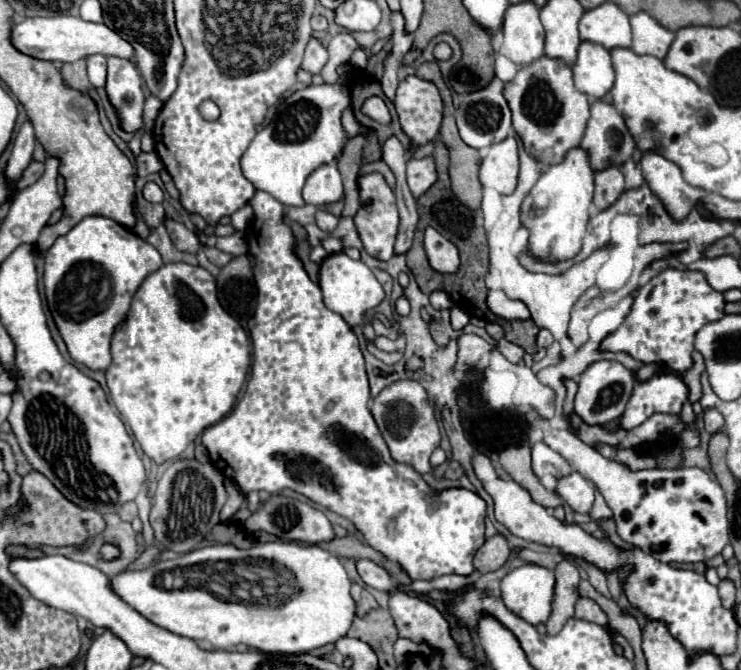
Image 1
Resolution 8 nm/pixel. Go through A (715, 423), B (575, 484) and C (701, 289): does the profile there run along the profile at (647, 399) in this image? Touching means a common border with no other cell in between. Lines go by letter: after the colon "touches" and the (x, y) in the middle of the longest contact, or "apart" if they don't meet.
A: apart
B: apart
C: touches (669, 367)

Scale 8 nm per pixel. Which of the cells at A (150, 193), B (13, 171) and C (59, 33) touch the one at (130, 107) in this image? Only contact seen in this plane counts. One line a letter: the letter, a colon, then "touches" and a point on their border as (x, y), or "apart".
A: apart
B: apart
C: touches (120, 57)

